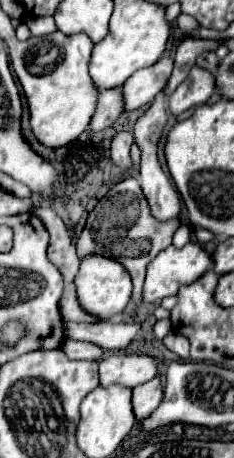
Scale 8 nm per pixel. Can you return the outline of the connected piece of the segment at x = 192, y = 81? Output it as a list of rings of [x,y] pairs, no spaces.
[[[193,67],[189,77],[169,95],[169,111],[173,115],[181,115],[183,111],[195,105],[207,103],[213,93],[215,93],[215,77],[201,67]]]

